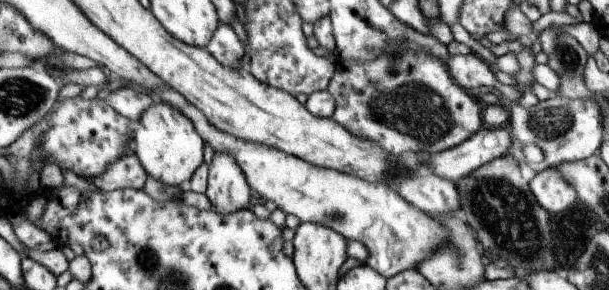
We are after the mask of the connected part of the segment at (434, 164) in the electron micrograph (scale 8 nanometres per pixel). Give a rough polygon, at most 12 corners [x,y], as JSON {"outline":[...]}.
{"outline":[[482,126],[438,154],[429,173],[453,182],[508,154],[510,126]]}

